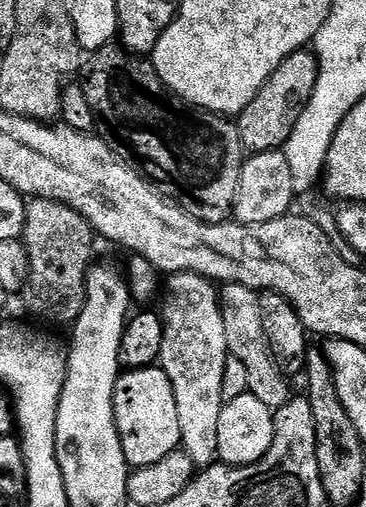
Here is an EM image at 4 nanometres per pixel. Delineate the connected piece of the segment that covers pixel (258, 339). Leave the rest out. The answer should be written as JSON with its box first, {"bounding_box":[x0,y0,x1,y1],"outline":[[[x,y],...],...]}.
{"bounding_box":[219,283,289,409],"outline":[[[225,283],[222,284],[219,291],[219,310],[222,311],[225,321],[225,341],[227,342],[230,358],[241,361],[246,390],[253,397],[257,397],[257,401],[261,401],[261,405],[274,409],[287,403],[289,398],[289,392],[287,392],[288,380],[280,371],[275,360],[272,359],[264,340],[258,301],[259,295],[245,285]]]}

